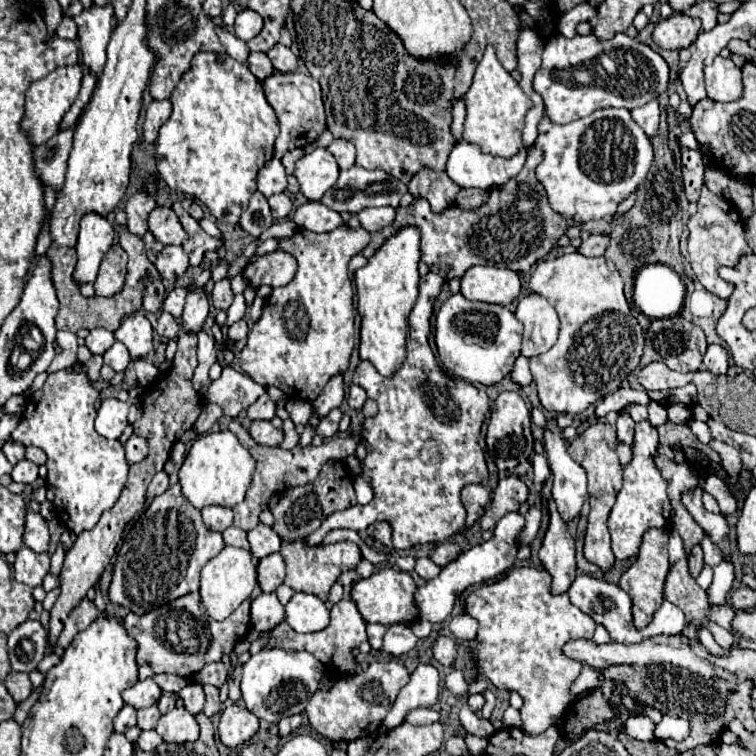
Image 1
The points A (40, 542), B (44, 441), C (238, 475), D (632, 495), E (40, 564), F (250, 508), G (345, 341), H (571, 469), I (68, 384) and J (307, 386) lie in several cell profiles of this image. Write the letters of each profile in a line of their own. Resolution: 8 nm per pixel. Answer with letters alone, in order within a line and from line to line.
A
B I
C
D
E
F
G J
H

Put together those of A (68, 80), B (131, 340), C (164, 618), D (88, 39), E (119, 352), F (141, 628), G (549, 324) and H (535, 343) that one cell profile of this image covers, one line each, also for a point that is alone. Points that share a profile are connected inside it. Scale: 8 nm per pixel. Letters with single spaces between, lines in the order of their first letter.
A
B
C F
D
E
G H

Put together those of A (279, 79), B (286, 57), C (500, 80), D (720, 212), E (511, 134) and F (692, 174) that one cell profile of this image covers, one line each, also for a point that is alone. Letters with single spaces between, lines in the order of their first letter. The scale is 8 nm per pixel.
A
B
C E
D
F

